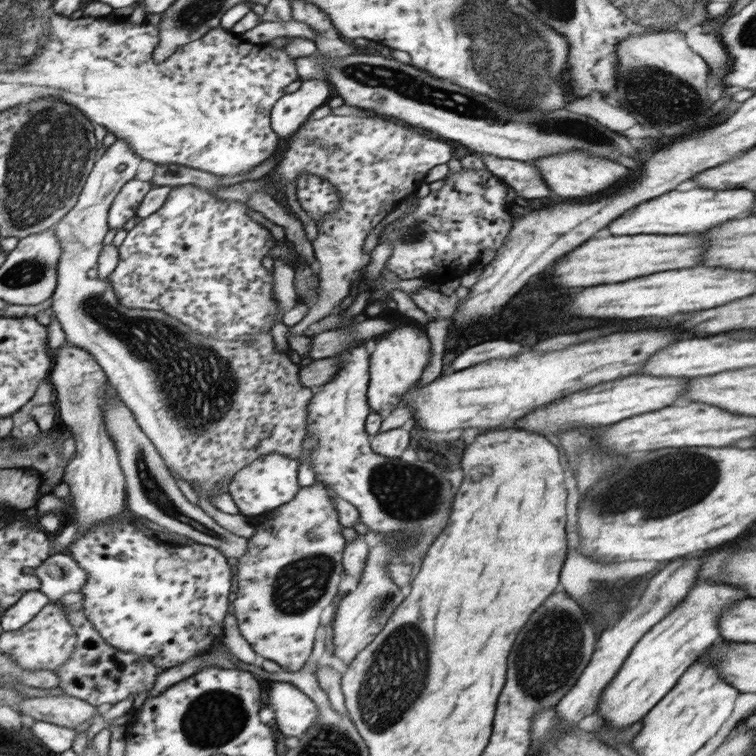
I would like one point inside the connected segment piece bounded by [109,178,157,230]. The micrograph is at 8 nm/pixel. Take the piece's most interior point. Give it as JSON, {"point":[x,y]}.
{"point":[127,205]}

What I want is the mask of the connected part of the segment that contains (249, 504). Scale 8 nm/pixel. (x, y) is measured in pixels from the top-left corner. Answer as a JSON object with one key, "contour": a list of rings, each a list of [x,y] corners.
{"contour":[[[272,453],[268,454],[268,458],[259,458],[255,464],[239,472],[230,486],[230,493],[242,510],[242,515],[256,518],[294,500],[295,494],[302,488],[298,479],[299,467],[298,459]]]}

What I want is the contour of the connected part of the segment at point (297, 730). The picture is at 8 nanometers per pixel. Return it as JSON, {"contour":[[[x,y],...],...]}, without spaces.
{"contour":[[[272,681],[269,693],[269,706],[274,710],[275,719],[280,726],[282,734],[300,738],[308,729],[312,728],[314,721],[320,717],[316,702],[308,698],[303,690],[298,689],[294,683]]]}

